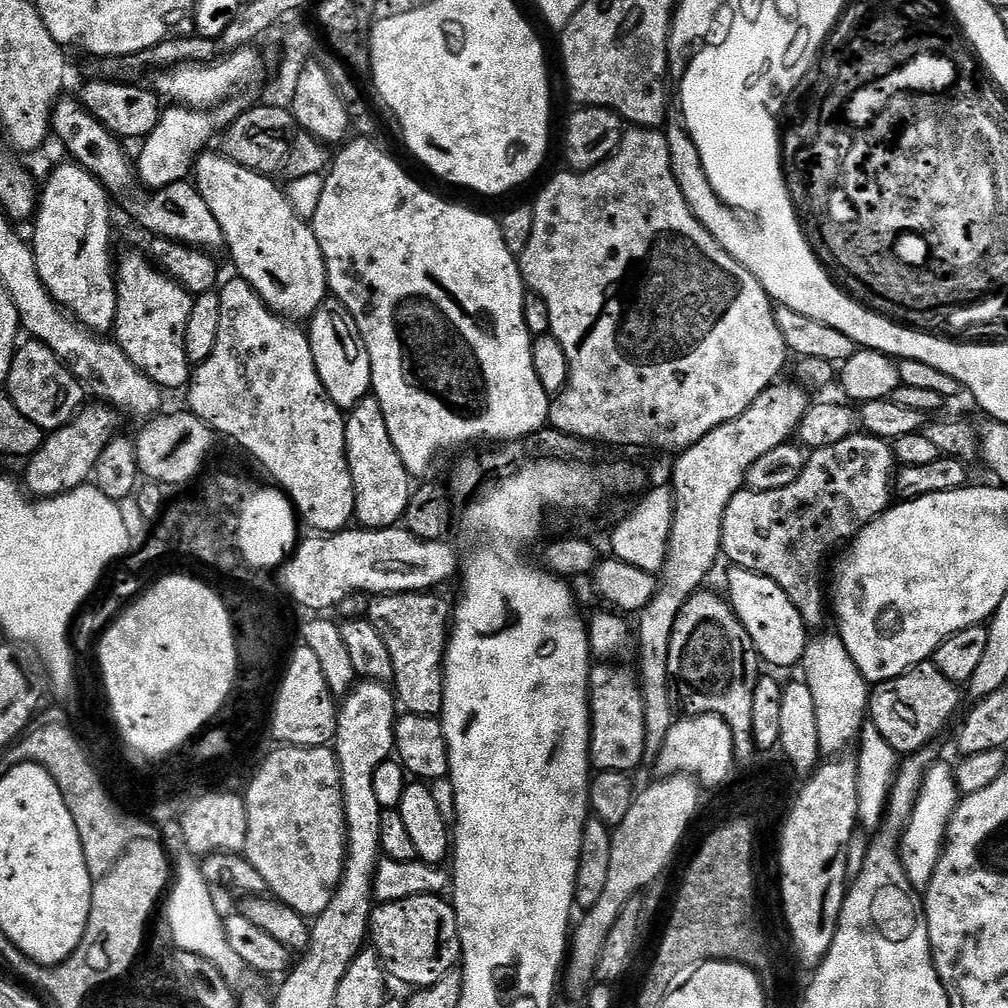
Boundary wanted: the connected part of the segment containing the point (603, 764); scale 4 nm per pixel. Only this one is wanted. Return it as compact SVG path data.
M593 667L589 677L592 737L588 759L593 769L602 772L635 773L635 768L646 760L646 710L642 702L637 677L624 668Z

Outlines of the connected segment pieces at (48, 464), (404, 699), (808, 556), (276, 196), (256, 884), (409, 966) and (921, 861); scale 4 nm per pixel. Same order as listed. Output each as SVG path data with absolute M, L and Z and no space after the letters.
M96 402L93 408L88 407L81 407L76 417L66 426L47 433L40 444L40 449L27 457L28 469L24 472L22 484L33 497L61 496L89 483L98 457L102 455L102 450L106 450L113 436L117 435L118 428L116 428L117 413L111 407L100 402Z
M431 591L427 592L389 592L387 594L380 594L375 597L372 601L372 605L370 606L370 610L367 614L368 621L374 626L374 630L378 630L378 634L382 634L382 642L386 642L386 650L390 650L390 662L394 662L394 674L396 675L396 679L394 681L394 691L396 694L396 699L398 701L399 707L403 709L403 711L407 714L418 714L419 716L435 716L439 717L440 711L442 710L442 702L444 701L444 653L448 650L448 638L450 635L450 604L447 604L446 601L443 600L442 597L436 596L440 594L433 594Z
M853 434L847 436L842 442L834 442L834 446L826 446L825 448L815 449L805 459L804 468L798 474L798 478L794 478L794 482L790 482L790 486L782 486L782 490L770 490L769 492L749 492L741 490L734 494L734 498L730 498L730 502L724 511L722 518L722 538L720 539L720 547L725 557L732 559L731 563L737 568L745 568L751 572L762 574L766 578L770 578L774 582L778 582L778 586L782 586L782 590L786 590L786 598L790 598L790 602L794 602L794 606L798 610L798 614L802 614L805 624L809 629L820 630L824 624L824 612L826 616L826 576L824 572L824 563L828 560L828 555L835 550L836 547L847 545L856 539L856 535L863 530L870 521L881 516L887 508L890 507L890 501L894 496L894 448L887 440L879 440L876 436L867 434Z
M205 151L203 154L196 157L194 161L194 183L198 194L202 194L202 202L206 202L206 206L210 206L210 214L214 214L214 218L218 218L218 226L222 226L222 234L226 245L226 252L232 255L232 260L236 263L239 279L245 280L252 289L256 291L268 304L273 312L285 317L293 322L307 321L315 314L320 304L329 295L328 279L326 278L326 266L324 265L324 255L318 246L318 238L312 233L311 223L305 217L297 216L292 208L292 204L288 201L285 189L279 188L277 182L271 176L263 176L254 170L246 170L246 166L238 166L238 162L234 162L229 156L221 154L219 151Z
M211 852L203 859L202 864L204 864L205 877L196 864L184 864L177 872L175 869L174 883L166 896L168 928L172 931L172 940L179 951L198 954L214 962L214 966L218 966L218 970L228 979L229 984L236 986L246 975L246 969L242 958L234 954L230 942L224 937L224 916L216 909L216 900L212 897L212 888L208 885L208 880L228 892L233 892L236 898L261 895L266 885L262 874L258 874L258 870L254 870L247 856L239 852Z
M411 896L401 900L380 902L372 909L372 923L370 925L370 944L377 956L380 957L384 971L389 977L401 980L404 984L413 984L413 989L429 988L442 974L457 967L461 959L460 931L456 921L456 911L451 903L440 896Z
M943 762L933 764L924 776L920 796L916 799L912 817L902 833L900 842L900 863L904 865L913 888L926 890L930 886L930 878L934 878L934 870L940 861L940 853L944 850L948 823L952 821L956 805L961 799L960 792L956 788L953 765L943 764Z

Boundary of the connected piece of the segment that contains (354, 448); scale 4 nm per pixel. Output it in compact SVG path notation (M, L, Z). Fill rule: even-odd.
M374 394L362 398L362 402L347 413L344 433L350 478L354 482L355 519L366 528L397 527L405 519L410 506L414 478L406 466L402 466L398 450L394 450L394 442L390 442L390 430L386 430L386 418Z

